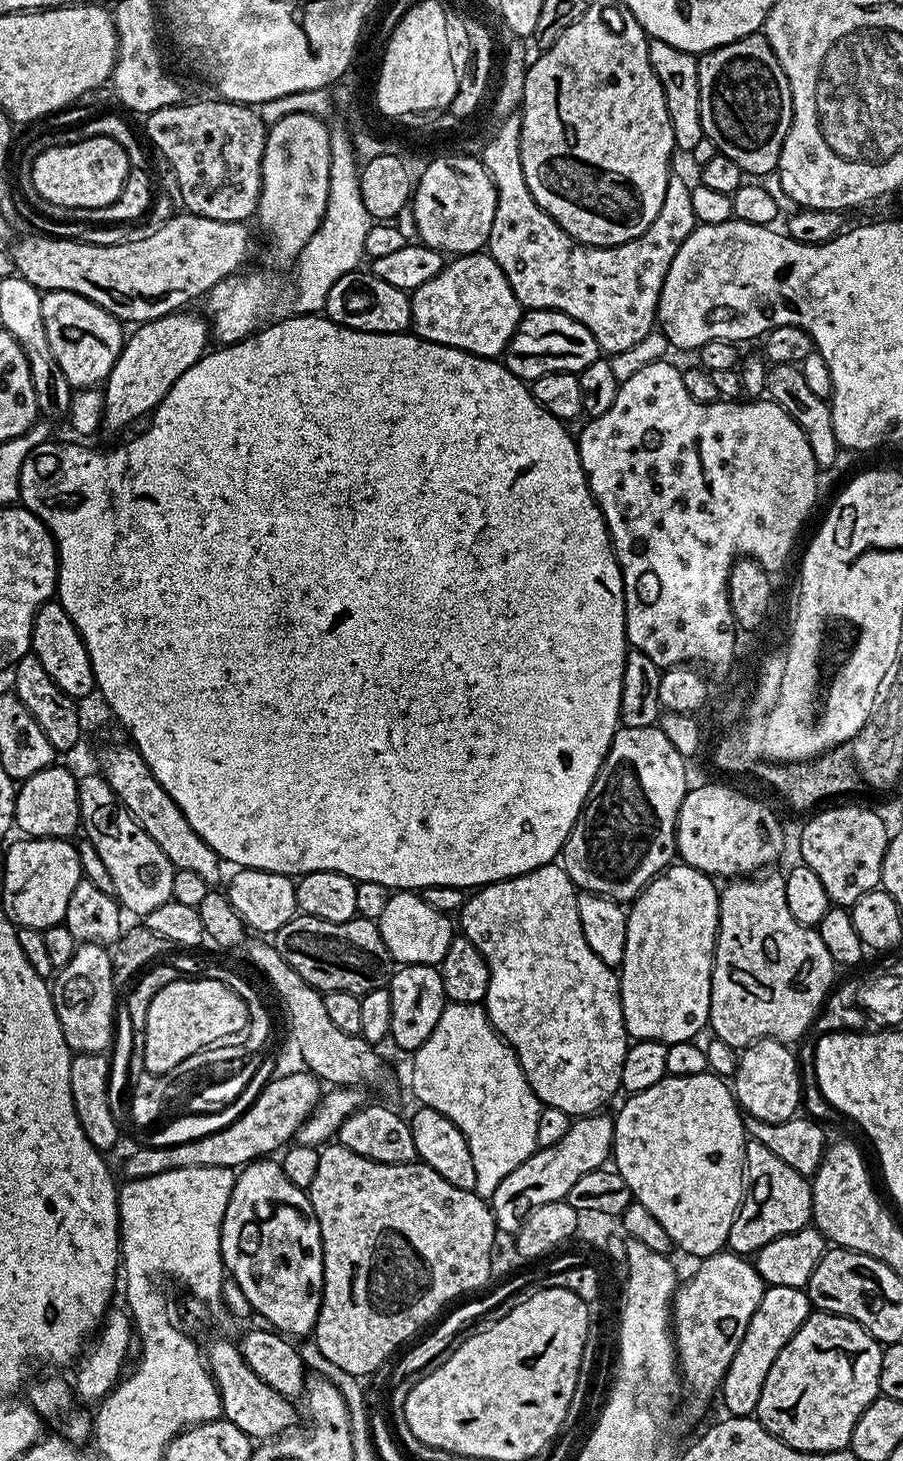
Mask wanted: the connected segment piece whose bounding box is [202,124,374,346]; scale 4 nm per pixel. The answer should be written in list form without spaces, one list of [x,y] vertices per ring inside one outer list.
[[[331,125],[330,138],[330,178],[328,179],[327,204],[323,220],[318,230],[297,256],[296,288],[292,298],[276,292],[276,280],[264,272],[233,274],[222,278],[203,297],[203,311],[210,321],[210,332],[220,339],[221,345],[237,344],[251,336],[269,321],[284,315],[315,315],[321,313],[326,295],[334,283],[346,274],[355,271],[363,261],[366,237],[373,226],[373,218],[362,203],[359,163],[355,143],[351,133],[342,126]]]

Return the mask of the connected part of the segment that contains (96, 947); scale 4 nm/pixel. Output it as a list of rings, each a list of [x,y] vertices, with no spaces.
[[[77,943],[74,958],[55,973],[51,981],[52,1001],[58,1022],[73,1053],[107,1053],[112,1040],[112,1019],[116,1016],[118,986],[112,980],[112,957],[102,944]]]

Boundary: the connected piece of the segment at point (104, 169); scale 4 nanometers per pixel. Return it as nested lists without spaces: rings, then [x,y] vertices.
[[[95,136],[73,144],[54,144],[37,154],[32,164],[34,190],[58,206],[109,208],[122,194],[129,167],[128,155],[120,140]]]

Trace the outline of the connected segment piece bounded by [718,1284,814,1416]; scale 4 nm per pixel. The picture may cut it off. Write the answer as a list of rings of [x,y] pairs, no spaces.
[[[777,1284],[765,1287],[762,1302],[758,1302],[758,1310],[754,1310],[746,1326],[746,1334],[742,1334],[742,1342],[738,1342],[738,1350],[734,1350],[734,1358],[730,1358],[730,1366],[718,1389],[719,1399],[724,1399],[728,1416],[752,1416],[755,1413],[758,1398],[762,1398],[766,1374],[770,1374],[770,1366],[774,1366],[774,1358],[778,1358],[786,1342],[794,1338],[802,1322],[806,1322],[813,1311],[805,1289]]]

